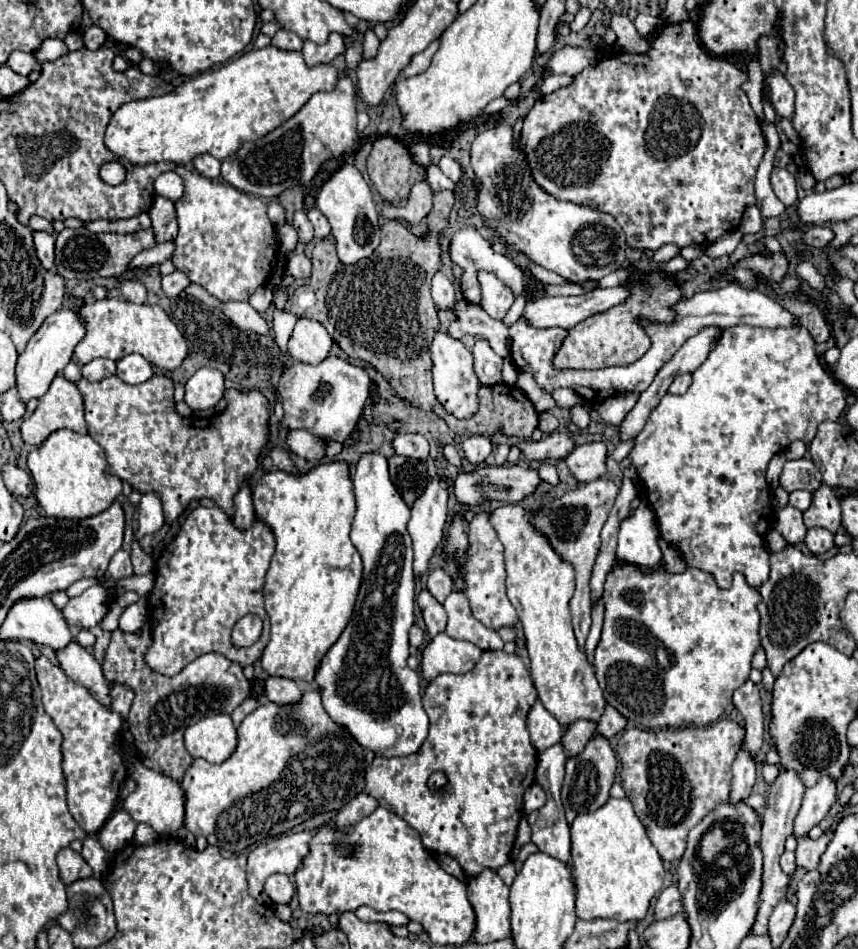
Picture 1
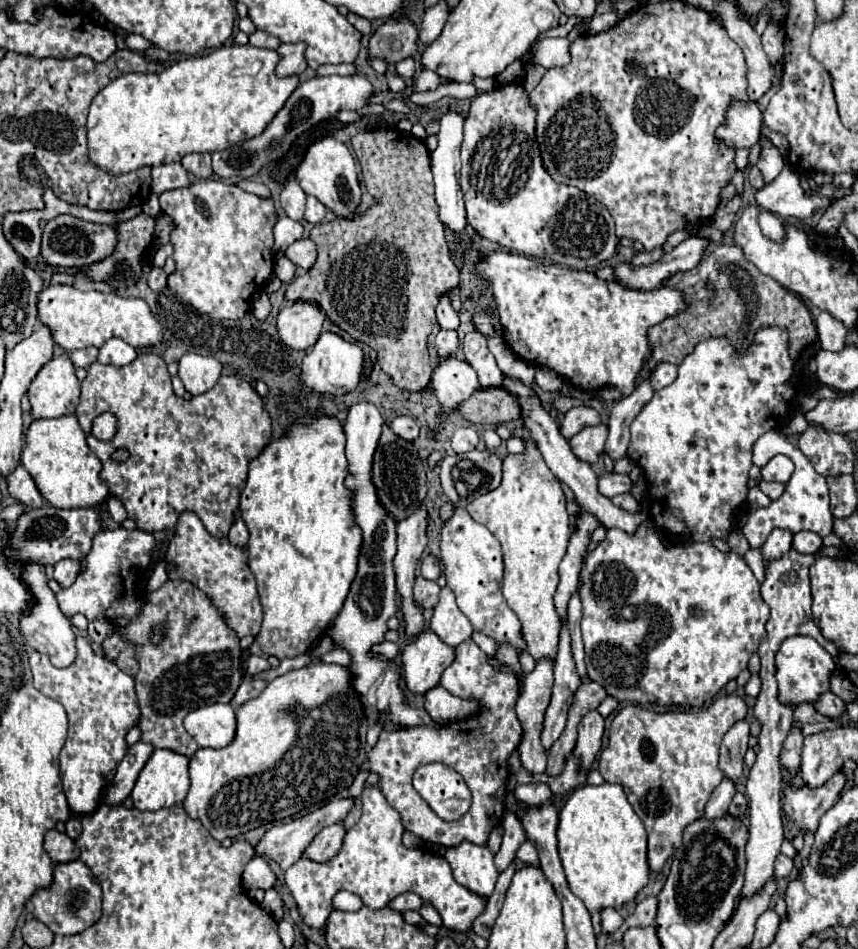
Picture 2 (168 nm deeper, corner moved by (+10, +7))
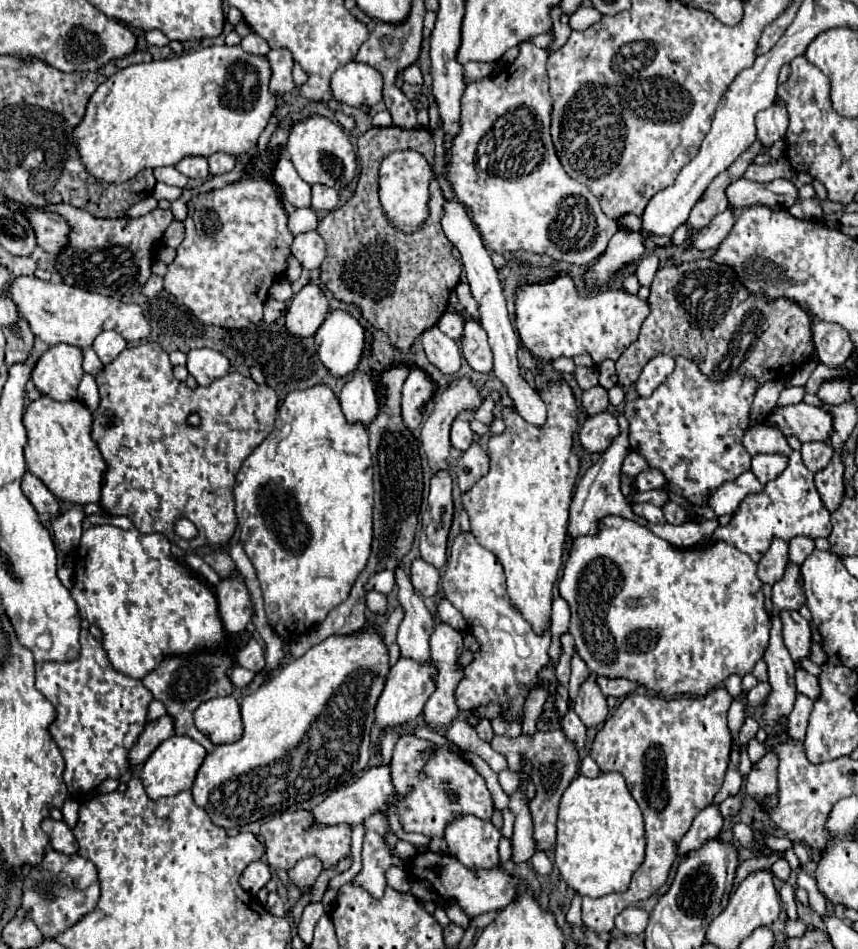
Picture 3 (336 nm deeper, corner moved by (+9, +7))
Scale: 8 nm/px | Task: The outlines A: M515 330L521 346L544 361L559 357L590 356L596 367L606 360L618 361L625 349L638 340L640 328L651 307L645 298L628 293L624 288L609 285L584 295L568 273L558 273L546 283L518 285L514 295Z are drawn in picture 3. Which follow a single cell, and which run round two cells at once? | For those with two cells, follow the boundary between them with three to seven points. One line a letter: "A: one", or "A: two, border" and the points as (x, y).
A: one

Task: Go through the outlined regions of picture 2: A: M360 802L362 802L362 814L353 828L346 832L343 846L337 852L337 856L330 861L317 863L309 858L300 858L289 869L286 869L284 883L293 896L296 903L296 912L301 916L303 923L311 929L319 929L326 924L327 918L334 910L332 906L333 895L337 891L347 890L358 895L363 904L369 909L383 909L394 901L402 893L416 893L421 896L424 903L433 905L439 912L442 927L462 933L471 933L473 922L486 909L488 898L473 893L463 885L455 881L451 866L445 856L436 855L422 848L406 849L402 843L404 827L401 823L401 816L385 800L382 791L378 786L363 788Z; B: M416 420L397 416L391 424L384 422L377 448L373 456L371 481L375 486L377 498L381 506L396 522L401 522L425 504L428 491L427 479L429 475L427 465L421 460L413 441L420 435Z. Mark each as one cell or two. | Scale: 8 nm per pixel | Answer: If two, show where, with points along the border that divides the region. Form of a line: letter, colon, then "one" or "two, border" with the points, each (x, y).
A: one
B: two, border (390, 424), (389, 427), (394, 432), (412, 442)

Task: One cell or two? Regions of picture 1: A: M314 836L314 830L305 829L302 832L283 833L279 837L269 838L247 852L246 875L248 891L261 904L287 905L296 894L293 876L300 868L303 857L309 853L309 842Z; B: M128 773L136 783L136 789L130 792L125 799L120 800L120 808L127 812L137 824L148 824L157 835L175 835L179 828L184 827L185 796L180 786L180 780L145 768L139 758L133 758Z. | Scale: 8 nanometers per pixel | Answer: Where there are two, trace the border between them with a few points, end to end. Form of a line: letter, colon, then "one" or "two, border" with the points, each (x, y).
A: two, border (292, 876), (275, 872), (266, 878), (263, 891), (270, 903)
B: one

